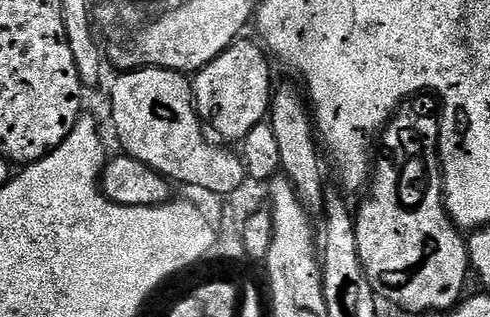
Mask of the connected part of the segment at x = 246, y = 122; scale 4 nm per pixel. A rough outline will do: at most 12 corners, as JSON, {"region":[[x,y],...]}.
{"region":[[235,40],[192,80],[199,117],[242,142],[267,119],[271,61]]}

